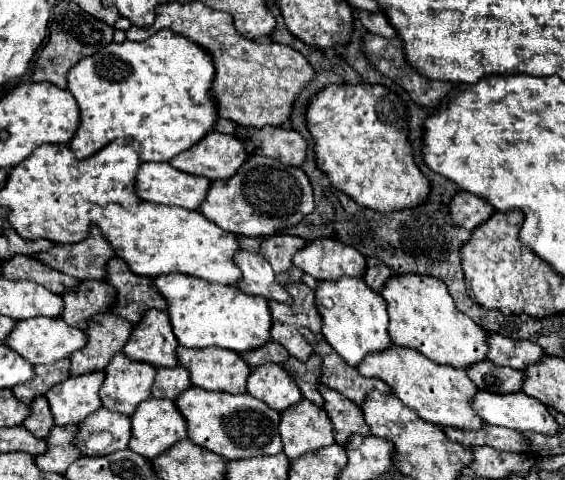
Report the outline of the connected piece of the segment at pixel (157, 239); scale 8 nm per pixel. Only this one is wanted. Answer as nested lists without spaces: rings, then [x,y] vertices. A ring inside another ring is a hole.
[[[141,202],[135,206],[93,204],[89,206],[87,216],[101,228],[115,254],[123,258],[131,272],[139,276],[157,278],[161,274],[181,272],[203,278],[211,284],[239,284],[239,270],[235,264],[231,264],[231,256],[235,256],[239,250],[237,236],[233,236],[233,232],[221,230],[199,210],[159,206],[155,202]]]

